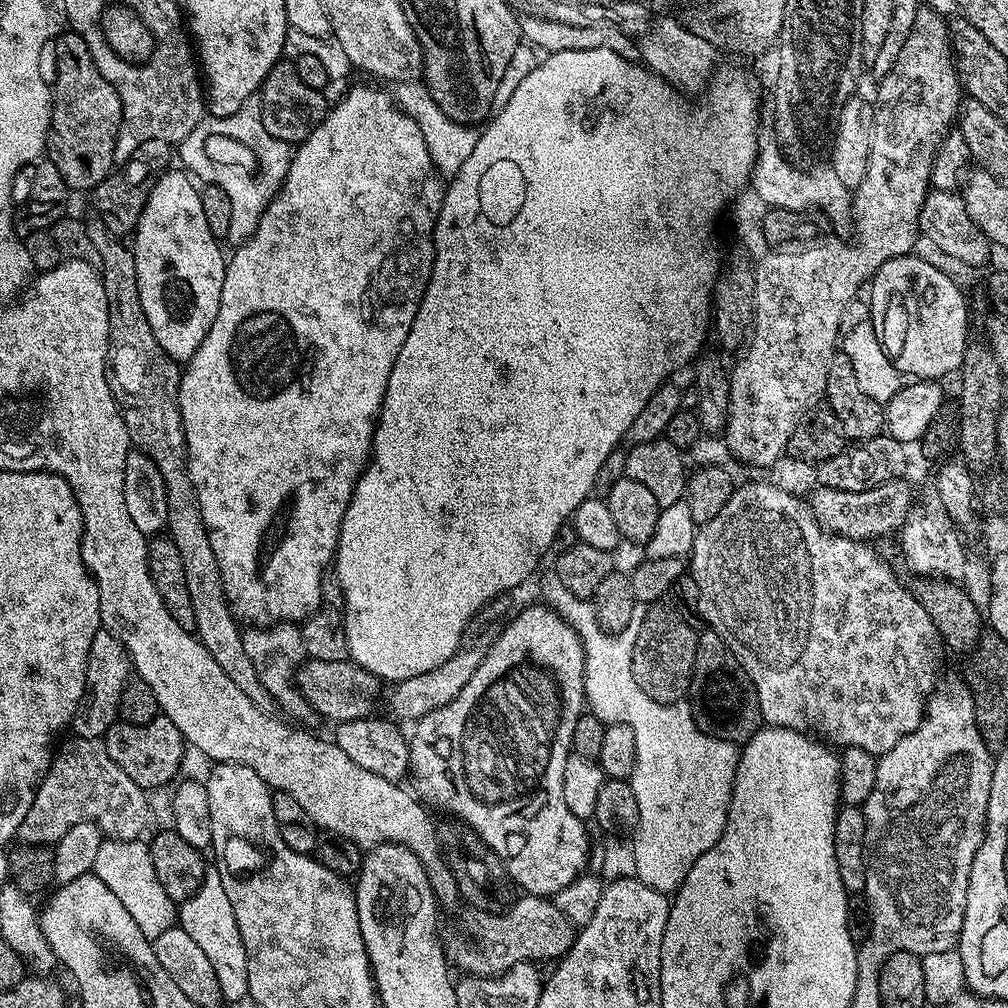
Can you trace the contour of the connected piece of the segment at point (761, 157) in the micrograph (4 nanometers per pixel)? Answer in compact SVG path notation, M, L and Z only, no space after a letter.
M761 143L756 158L756 169L752 171L756 178L756 187L764 199L772 203L788 205L788 208L803 208L820 204L825 211L831 212L836 220L844 220L848 212L848 203L852 201L853 189L846 187L834 170L827 164L816 164L813 168L792 168L788 160L780 153L776 144Z

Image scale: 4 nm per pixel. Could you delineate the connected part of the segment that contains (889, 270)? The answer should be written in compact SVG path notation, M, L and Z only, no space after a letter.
M896 254L887 260L870 281L872 296L870 308L873 313L884 311L882 339L884 348L896 362L897 370L908 378L939 381L939 376L959 373L960 363L970 339L968 333L968 304L960 288L940 268L917 254Z

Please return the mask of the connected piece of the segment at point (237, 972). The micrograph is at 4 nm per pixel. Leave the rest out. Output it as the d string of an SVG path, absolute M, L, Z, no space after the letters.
M209 867L205 871L202 886L198 886L195 894L179 905L178 925L198 942L199 949L210 960L218 978L218 985L221 986L223 999L228 1002L245 999L248 971L246 946L242 946L242 934L238 934L234 906L230 906L230 898L226 898L226 890L216 867Z

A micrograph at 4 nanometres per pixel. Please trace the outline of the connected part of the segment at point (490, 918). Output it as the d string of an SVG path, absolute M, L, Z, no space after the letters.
M527 894L521 895L511 906L505 907L503 912L487 912L486 910L478 910L477 908L468 906L463 910L464 913L456 920L456 929L452 932L452 937L447 937L446 940L446 955L453 965L456 964L461 968L461 973L467 974L469 976L479 976L481 978L485 976L500 976L506 970L510 970L510 966L518 966L519 964L527 964L529 962L541 962L540 960L548 960L553 956L553 958L559 958L564 955L565 952L572 949L572 944L576 940L577 929L568 921L566 914L562 914L562 910L558 910L558 906L551 899L542 896L529 896Z

